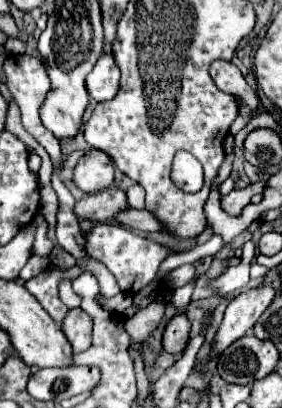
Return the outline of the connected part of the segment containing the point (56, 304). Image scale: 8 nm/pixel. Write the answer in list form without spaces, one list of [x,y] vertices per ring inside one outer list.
[[[49,266],[39,276],[25,282],[25,288],[39,300],[39,304],[49,312],[49,316],[57,324],[61,324],[67,314],[67,306],[57,296],[57,284],[59,284],[61,276],[79,276],[79,274],[81,274],[81,270],[77,266],[71,270],[59,270],[55,266]]]

